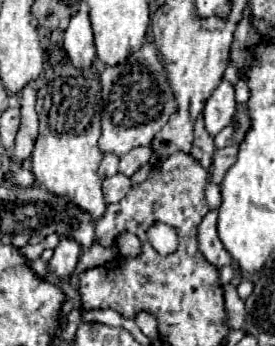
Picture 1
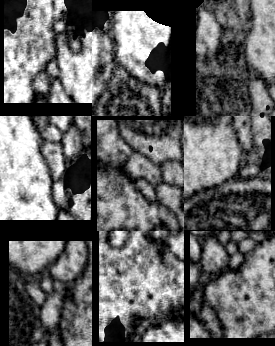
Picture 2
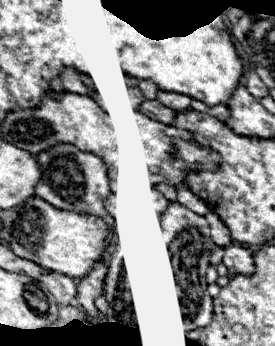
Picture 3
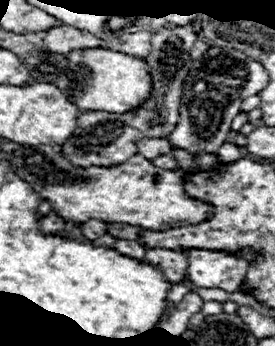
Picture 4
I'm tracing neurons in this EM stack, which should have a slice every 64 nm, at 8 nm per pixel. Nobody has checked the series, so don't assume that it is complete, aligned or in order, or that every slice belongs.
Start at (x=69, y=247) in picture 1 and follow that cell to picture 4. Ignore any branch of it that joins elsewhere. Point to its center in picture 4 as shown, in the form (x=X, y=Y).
(x=268, y=142)

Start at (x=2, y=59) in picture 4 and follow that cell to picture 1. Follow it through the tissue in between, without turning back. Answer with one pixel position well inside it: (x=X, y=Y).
(x=78, y=44)

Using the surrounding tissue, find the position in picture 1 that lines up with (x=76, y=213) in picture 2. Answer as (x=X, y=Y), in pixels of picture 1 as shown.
(x=196, y=224)

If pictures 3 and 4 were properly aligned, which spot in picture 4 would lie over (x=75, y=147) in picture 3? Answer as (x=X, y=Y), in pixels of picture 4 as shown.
(x=79, y=171)

